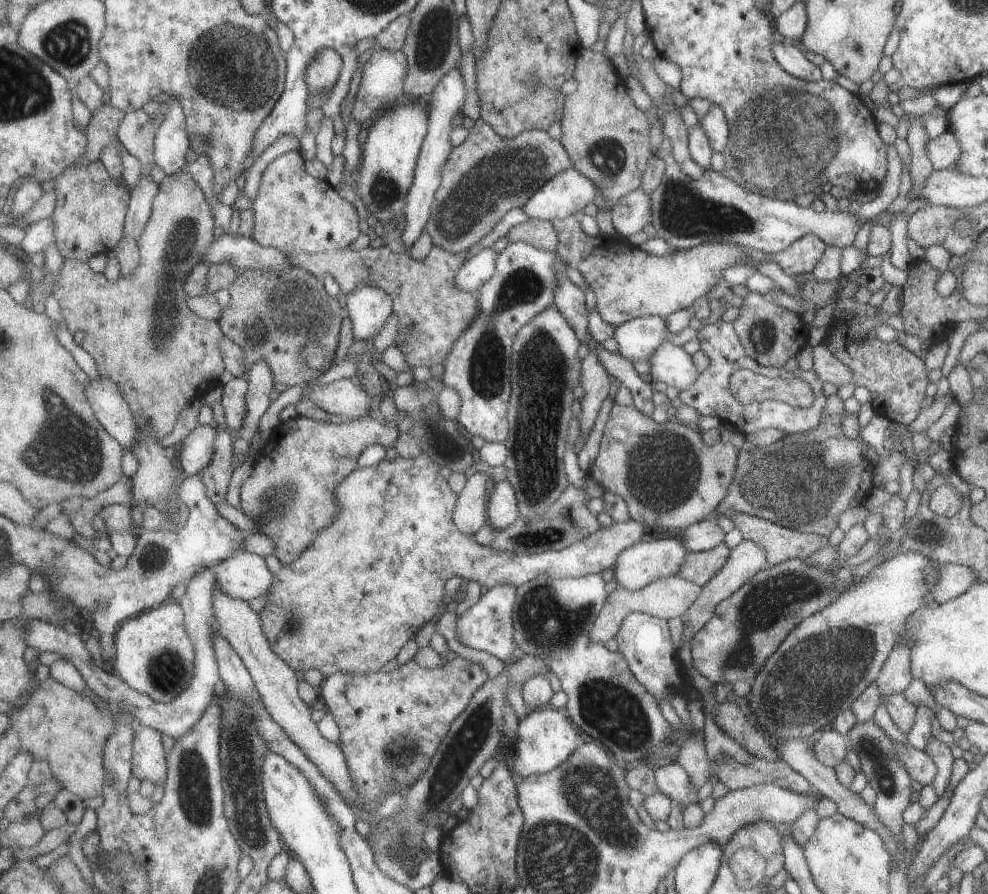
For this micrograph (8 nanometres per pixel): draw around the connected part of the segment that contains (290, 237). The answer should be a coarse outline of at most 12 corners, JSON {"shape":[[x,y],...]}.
{"shape":[[299,150],[269,164],[252,240],[285,253],[345,250],[358,209],[307,174]]}

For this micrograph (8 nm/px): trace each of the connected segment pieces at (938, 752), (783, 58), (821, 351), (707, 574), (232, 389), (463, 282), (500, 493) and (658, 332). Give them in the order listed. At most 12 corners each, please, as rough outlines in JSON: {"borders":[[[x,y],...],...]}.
{"borders":[[[931,737],[922,752],[933,762],[931,786],[946,790],[954,747]],[[771,46],[787,74],[812,82],[822,80],[819,66],[798,55],[795,46]],[[824,343],[812,348],[812,372],[836,387],[851,383],[849,366]],[[722,543],[689,553],[678,576],[705,587],[725,567]],[[248,380],[222,390],[226,425],[235,431],[247,418]],[[481,250],[458,270],[459,290],[482,289],[494,277],[499,252]],[[495,484],[488,508],[492,530],[505,530],[520,516],[515,488]],[[646,315],[615,328],[621,356],[645,360],[670,339],[667,317]]]}

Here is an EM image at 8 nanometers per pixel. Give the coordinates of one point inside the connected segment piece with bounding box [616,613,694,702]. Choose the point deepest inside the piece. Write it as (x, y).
(645, 641)

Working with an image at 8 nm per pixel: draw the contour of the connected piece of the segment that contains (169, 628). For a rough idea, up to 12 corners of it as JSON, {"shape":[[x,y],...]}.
{"shape":[[179,602],[122,624],[115,674],[171,702],[194,678]]}

